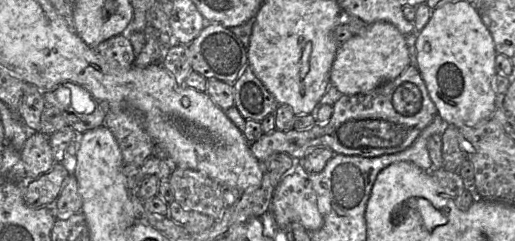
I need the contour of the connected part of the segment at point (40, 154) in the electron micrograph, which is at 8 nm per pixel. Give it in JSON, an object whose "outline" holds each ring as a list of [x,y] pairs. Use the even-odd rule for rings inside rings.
{"outline":[[[42,132],[30,133],[20,151],[27,181],[47,173],[55,164],[48,136]]]}

